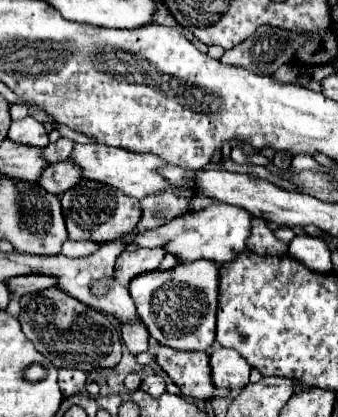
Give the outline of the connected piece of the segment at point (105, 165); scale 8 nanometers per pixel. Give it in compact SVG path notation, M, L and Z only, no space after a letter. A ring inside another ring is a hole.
M74 144L70 160L74 164L80 164L82 178L108 184L108 186L124 192L126 196L132 196L132 198L138 198L138 200L148 196L148 194L156 194L156 192L176 188L176 186L168 184L158 174L158 170L166 166L166 162L160 160L158 156L154 156L154 154L136 154L136 152L130 152L130 150L112 148L112 146L106 146L106 144Z

